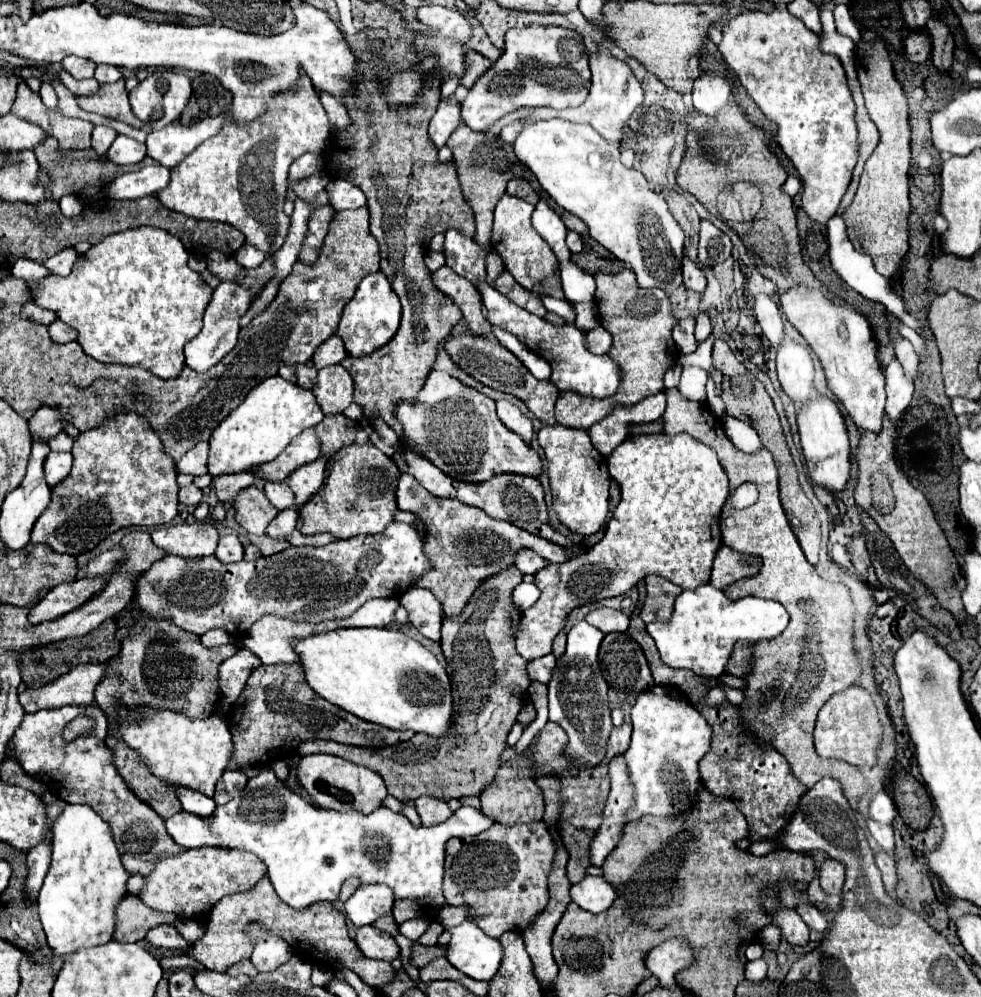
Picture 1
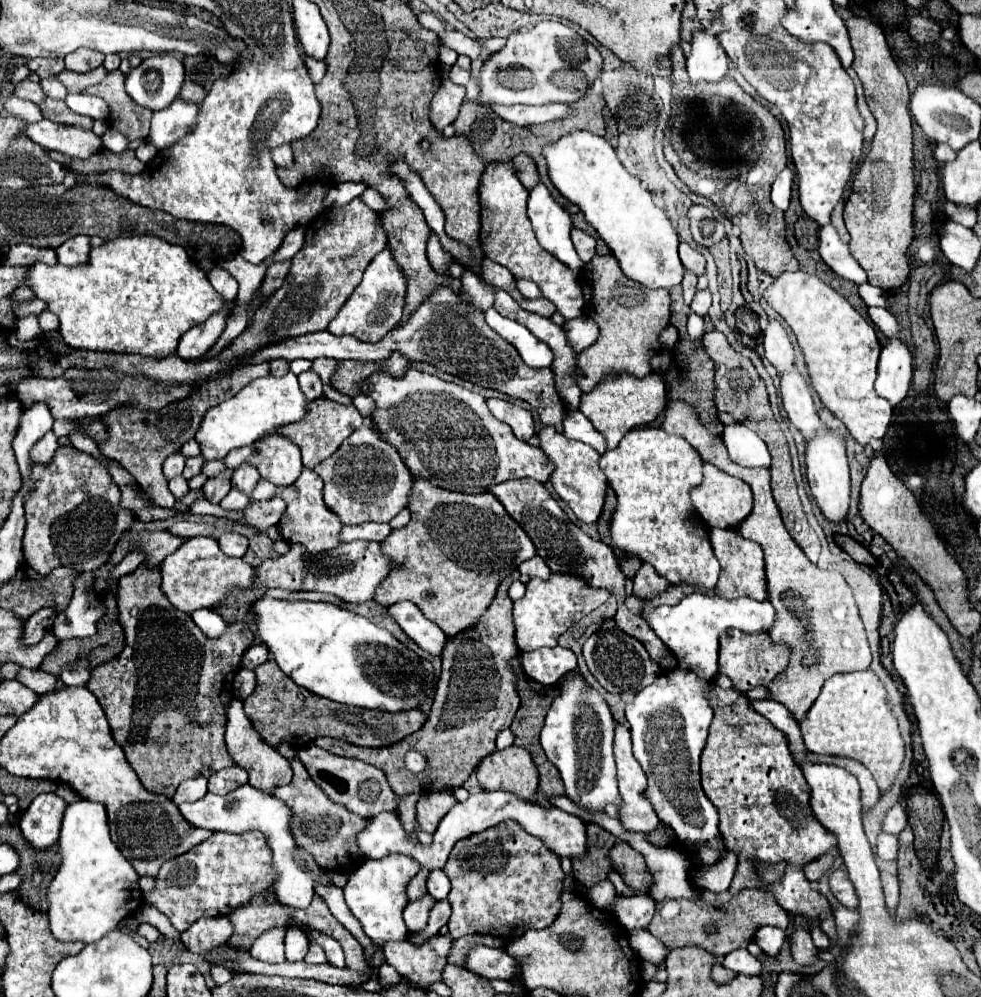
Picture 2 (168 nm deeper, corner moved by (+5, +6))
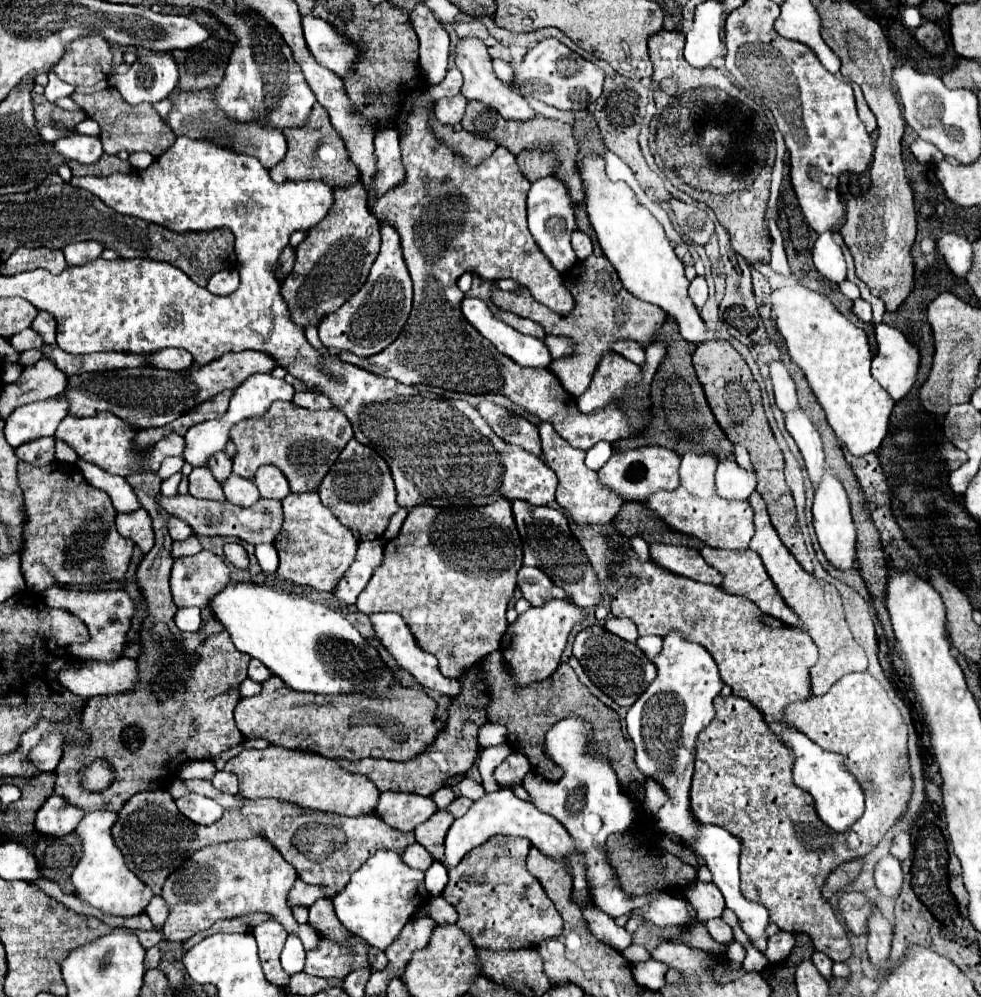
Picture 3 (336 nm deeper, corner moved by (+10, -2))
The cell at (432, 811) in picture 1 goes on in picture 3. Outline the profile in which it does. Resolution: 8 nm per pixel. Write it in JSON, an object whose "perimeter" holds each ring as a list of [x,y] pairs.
{"perimeter":[[[438,810],[426,822],[418,824],[414,830],[416,842],[420,846],[424,846],[434,856],[434,860],[444,862],[444,838],[446,838],[446,832],[452,826],[452,822],[454,822],[454,816],[450,812]]]}

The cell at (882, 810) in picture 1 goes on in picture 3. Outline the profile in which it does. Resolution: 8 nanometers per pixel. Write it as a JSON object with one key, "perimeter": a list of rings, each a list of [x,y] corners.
{"perimeter":[[[908,834],[896,836],[896,840],[892,842],[890,852],[892,852],[900,862],[904,862],[906,858],[910,858],[910,856],[912,856],[912,840],[910,840],[910,836],[908,836]]]}

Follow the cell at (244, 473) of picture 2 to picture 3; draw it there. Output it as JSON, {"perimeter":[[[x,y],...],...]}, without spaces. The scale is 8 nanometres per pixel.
{"perimeter":[[[274,402],[264,416],[238,422],[230,438],[236,444],[234,474],[252,478],[262,464],[280,464],[292,492],[318,492],[326,472],[352,440],[352,426],[338,408],[310,412],[294,402]]]}

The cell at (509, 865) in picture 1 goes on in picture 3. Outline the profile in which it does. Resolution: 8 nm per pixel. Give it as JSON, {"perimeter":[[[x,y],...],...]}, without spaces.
{"perimeter":[[[494,836],[486,844],[474,848],[458,866],[448,870],[448,884],[442,896],[458,910],[458,926],[472,934],[474,946],[478,950],[520,950],[534,948],[544,940],[556,938],[562,934],[562,918],[550,898],[546,896],[540,882],[526,870],[526,856],[530,850],[530,840]]]}

